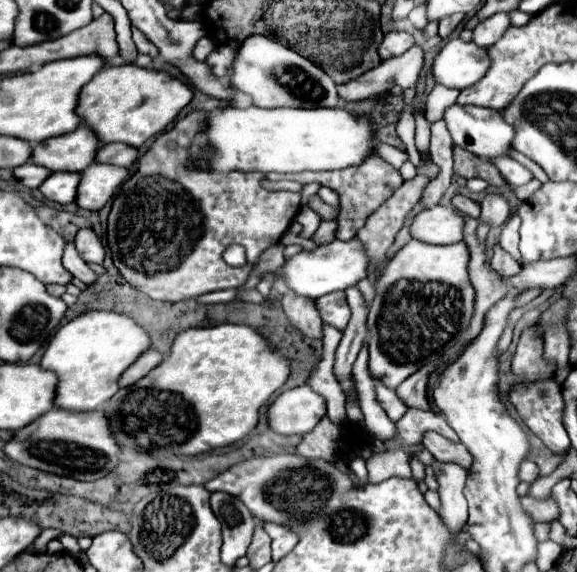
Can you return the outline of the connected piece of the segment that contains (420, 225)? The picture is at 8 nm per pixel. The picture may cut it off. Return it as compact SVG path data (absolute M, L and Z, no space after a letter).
M435 205L431 209L421 211L413 225L411 233L415 239L433 245L451 245L463 241L463 215L451 205Z

